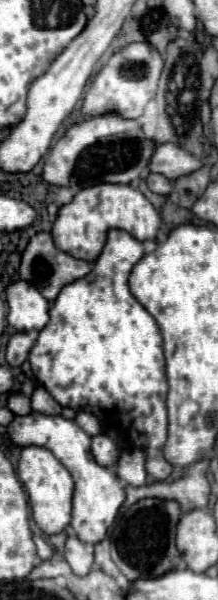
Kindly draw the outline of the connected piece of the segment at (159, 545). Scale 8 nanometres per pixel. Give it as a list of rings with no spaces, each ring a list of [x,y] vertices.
[[[141,499],[119,517],[111,533],[111,559],[129,581],[159,577],[181,563],[181,553],[175,547],[175,525],[179,517],[181,509],[177,501],[161,499]]]

